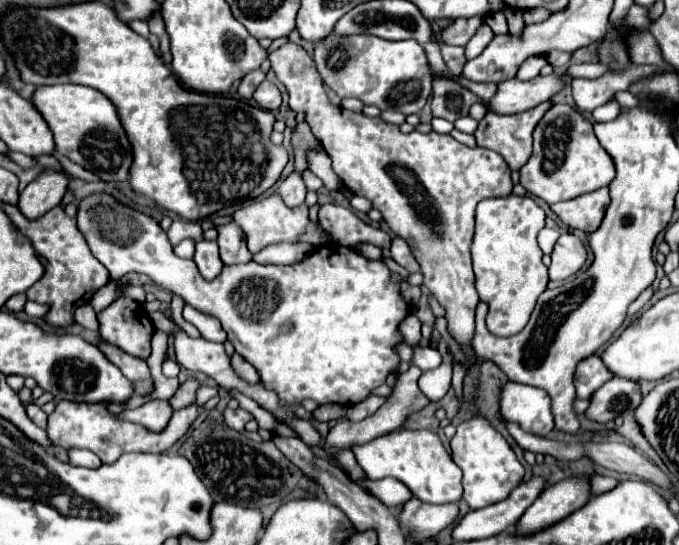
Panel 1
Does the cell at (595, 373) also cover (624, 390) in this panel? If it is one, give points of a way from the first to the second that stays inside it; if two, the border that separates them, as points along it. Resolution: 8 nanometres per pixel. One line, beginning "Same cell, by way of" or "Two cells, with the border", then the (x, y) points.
Two cells, with the border (589, 399), (597, 389), (600, 389), (600, 386), (603, 386), (607, 381), (609, 381), (609, 379), (612, 379), (612, 376)

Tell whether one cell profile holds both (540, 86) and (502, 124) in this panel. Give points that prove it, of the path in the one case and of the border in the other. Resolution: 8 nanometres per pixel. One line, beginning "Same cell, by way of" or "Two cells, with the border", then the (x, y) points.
Two cells, with the border (488, 110), (501, 115), (516, 114), (536, 106), (545, 105), (548, 100), (551, 100)

